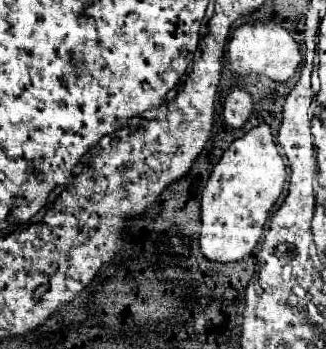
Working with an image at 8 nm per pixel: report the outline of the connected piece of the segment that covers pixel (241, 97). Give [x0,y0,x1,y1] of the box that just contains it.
[224,87,252,129]

